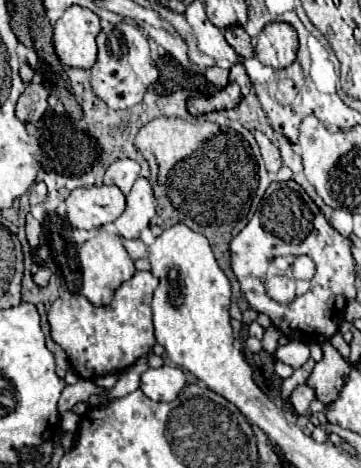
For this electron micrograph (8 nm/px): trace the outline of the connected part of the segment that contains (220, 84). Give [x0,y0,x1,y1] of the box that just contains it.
[206,66,228,88]

